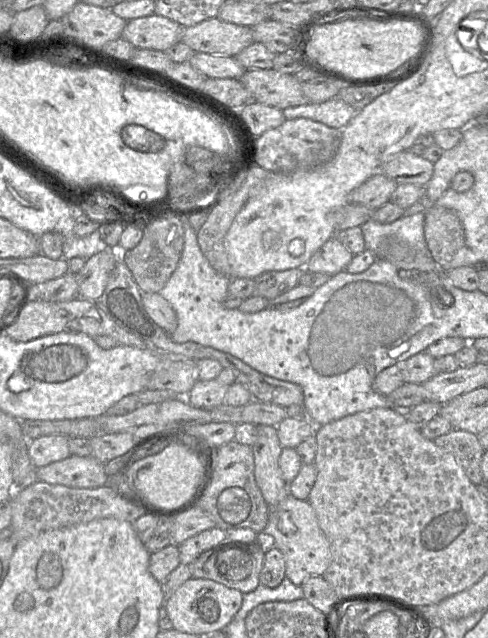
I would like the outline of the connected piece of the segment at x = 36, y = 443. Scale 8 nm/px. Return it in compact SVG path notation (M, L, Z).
M49 435L30 441L28 455L32 464L40 468L70 457L69 439L64 435Z

